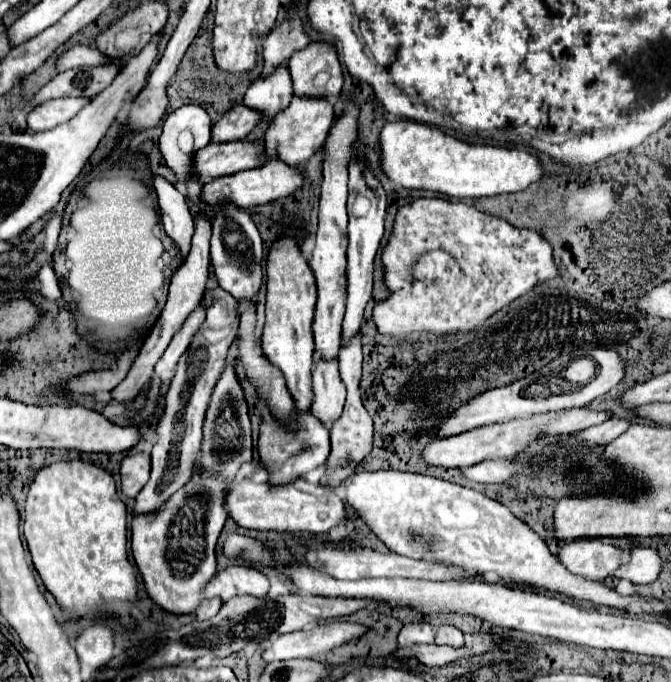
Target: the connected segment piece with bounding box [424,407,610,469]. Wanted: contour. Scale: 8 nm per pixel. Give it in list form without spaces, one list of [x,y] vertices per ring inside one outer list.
[[[584,407],[558,411],[558,413],[544,413],[544,415],[532,415],[526,419],[512,419],[506,423],[486,425],[472,431],[464,431],[460,435],[452,435],[446,439],[436,439],[428,449],[424,449],[424,461],[430,461],[430,465],[442,465],[442,467],[458,467],[466,469],[476,463],[488,461],[488,459],[510,459],[516,457],[520,451],[524,451],[530,443],[538,441],[544,435],[570,435],[576,431],[582,431],[586,427],[598,425],[606,421],[610,413],[606,411],[588,411]]]

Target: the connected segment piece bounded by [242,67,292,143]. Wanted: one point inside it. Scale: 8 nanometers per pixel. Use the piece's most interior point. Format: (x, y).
(269, 96)

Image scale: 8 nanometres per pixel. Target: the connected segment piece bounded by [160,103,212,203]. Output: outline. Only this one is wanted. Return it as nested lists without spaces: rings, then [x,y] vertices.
[[[186,103],[186,105],[178,107],[176,111],[172,111],[168,115],[168,119],[162,125],[162,135],[160,135],[160,151],[162,151],[164,159],[166,159],[166,163],[180,177],[180,181],[188,185],[188,197],[192,201],[196,201],[196,203],[198,203],[198,195],[200,195],[202,183],[192,177],[190,161],[192,161],[192,153],[196,149],[202,149],[204,145],[210,143],[208,141],[210,139],[210,127],[212,127],[212,119],[206,113],[206,109],[202,109],[200,105],[194,105],[194,103]]]

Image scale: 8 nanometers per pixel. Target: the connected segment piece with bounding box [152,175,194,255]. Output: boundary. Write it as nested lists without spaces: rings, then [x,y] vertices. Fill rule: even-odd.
[[[158,175],[152,177],[152,187],[158,197],[158,209],[160,209],[164,231],[172,241],[176,241],[182,255],[188,255],[190,237],[194,233],[194,221],[186,207],[184,195],[178,193],[172,183],[168,183],[164,177]]]

